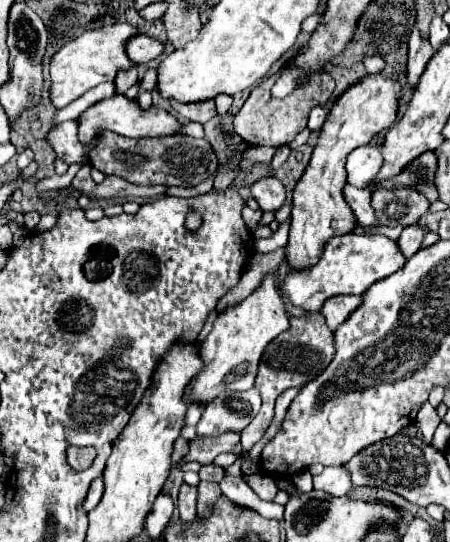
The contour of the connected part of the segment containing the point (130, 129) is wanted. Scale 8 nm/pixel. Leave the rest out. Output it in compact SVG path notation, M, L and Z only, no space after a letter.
M116 95L110 99L102 99L88 107L80 117L78 117L78 139L82 143L88 143L92 137L96 137L102 131L114 131L122 137L160 137L160 135L174 135L178 133L180 123L170 117L164 109L150 107L148 111L142 111L136 101L126 99L124 95Z

